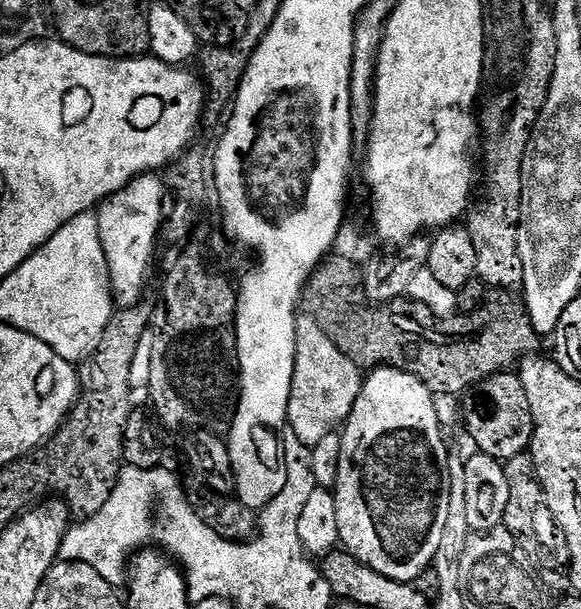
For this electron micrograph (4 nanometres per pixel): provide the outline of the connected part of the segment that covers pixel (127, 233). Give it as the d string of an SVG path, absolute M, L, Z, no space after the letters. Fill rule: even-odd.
M146 173L110 195L96 212L103 251L107 253L113 301L118 308L135 307L146 298L145 286L153 271L153 250L159 247L161 224L167 210L165 195L164 182L156 174Z

